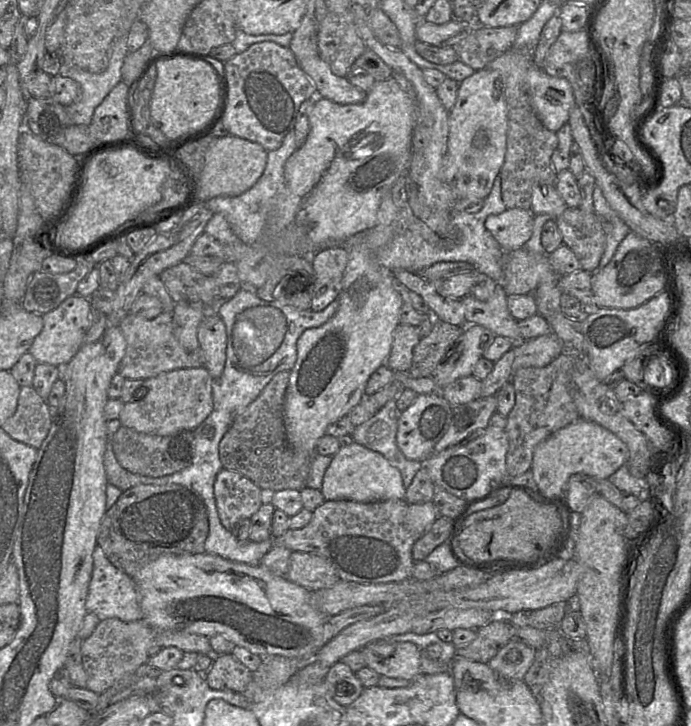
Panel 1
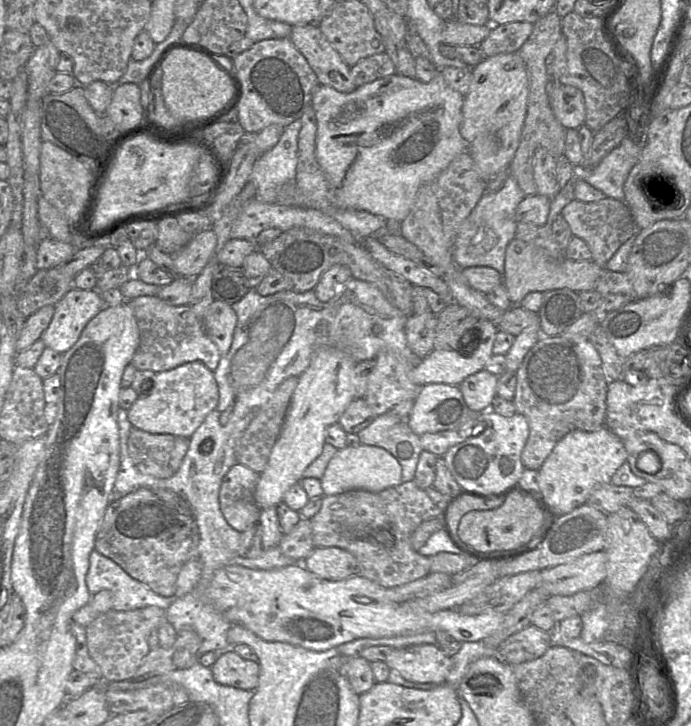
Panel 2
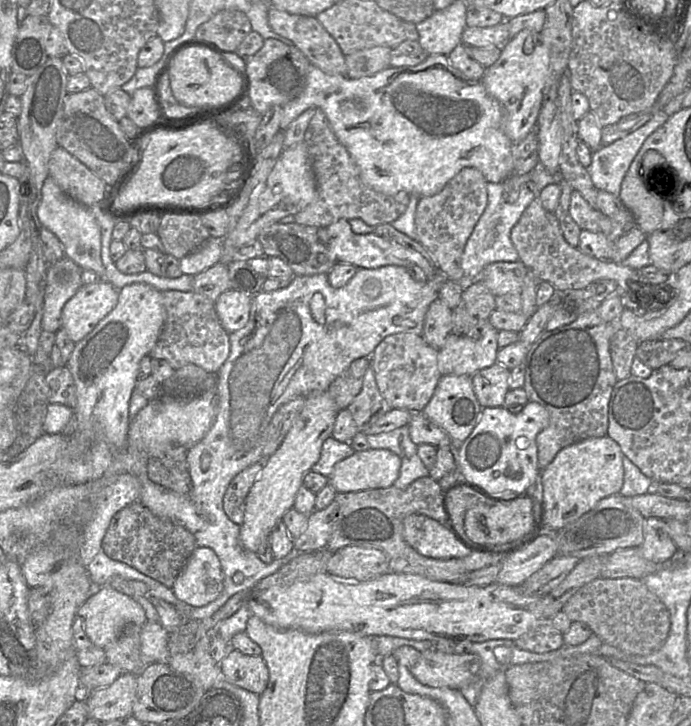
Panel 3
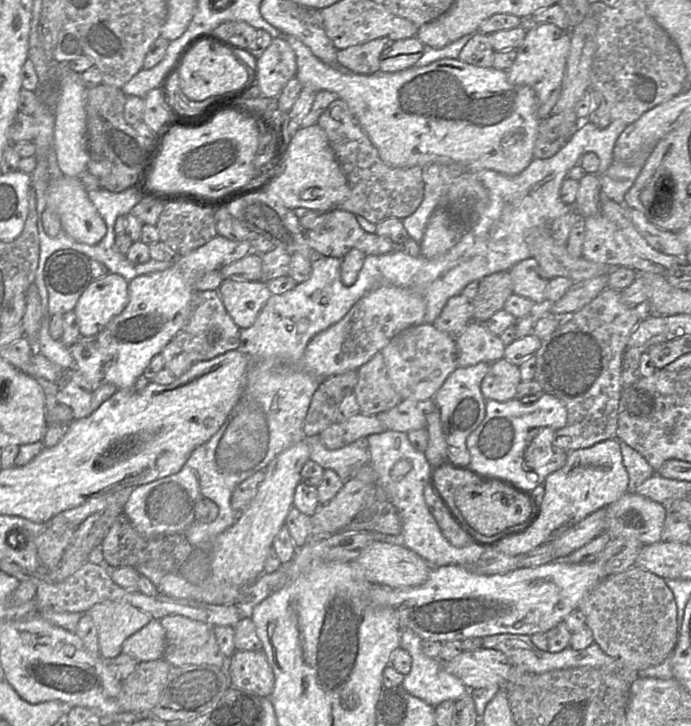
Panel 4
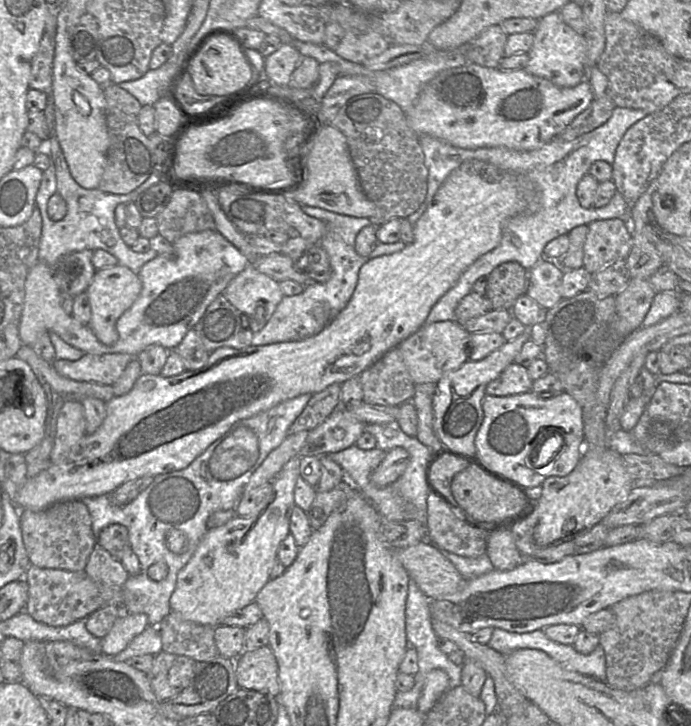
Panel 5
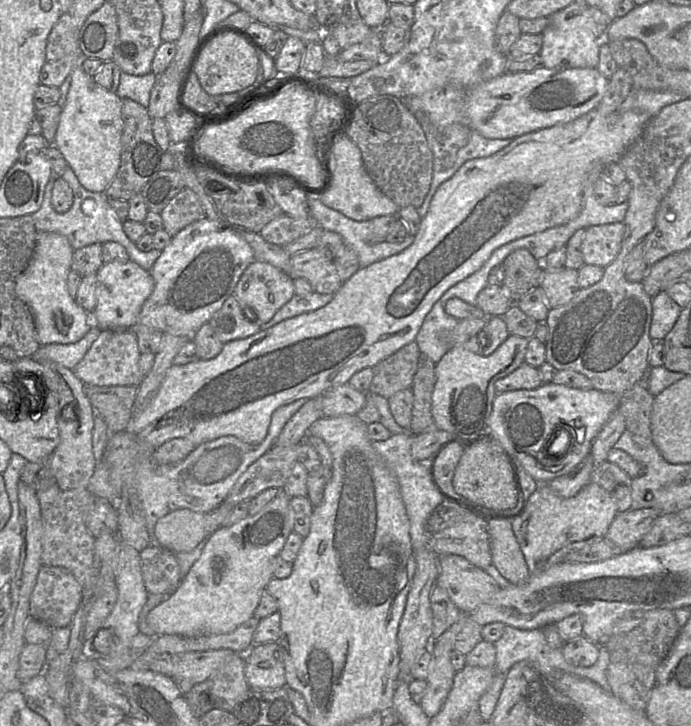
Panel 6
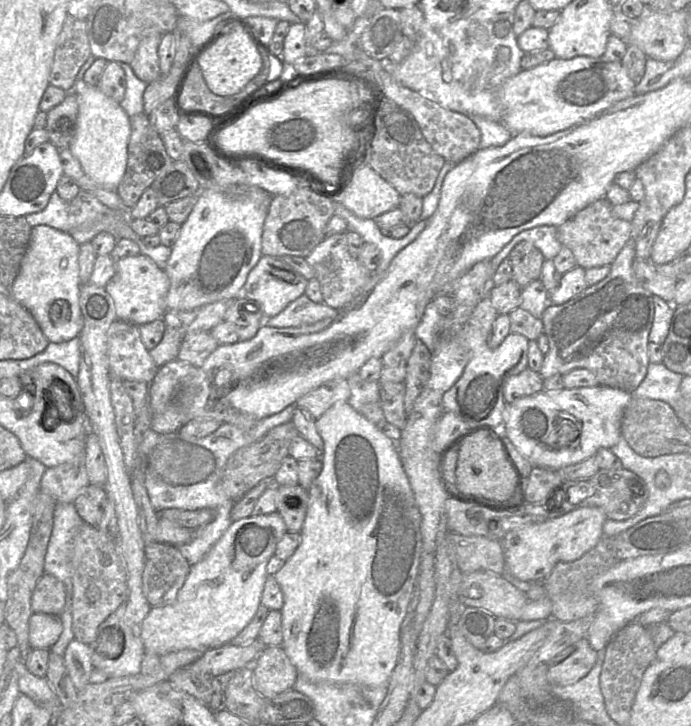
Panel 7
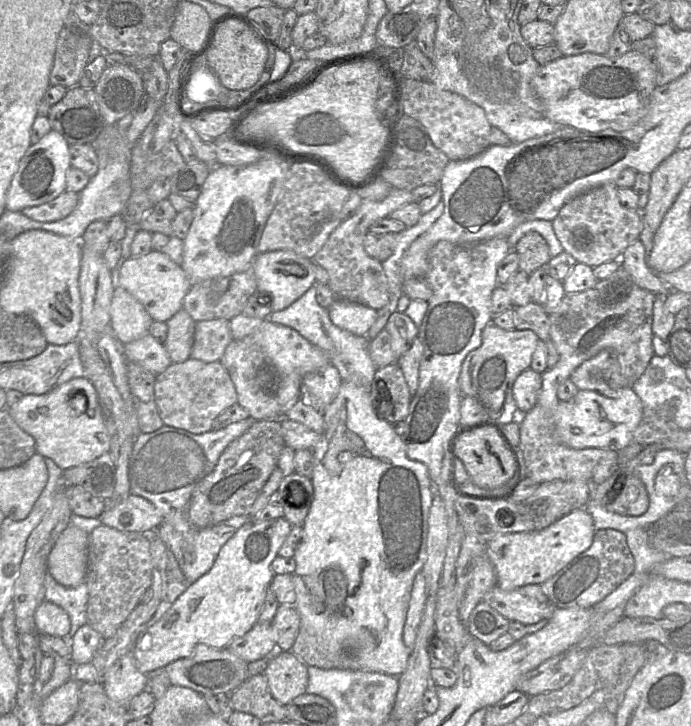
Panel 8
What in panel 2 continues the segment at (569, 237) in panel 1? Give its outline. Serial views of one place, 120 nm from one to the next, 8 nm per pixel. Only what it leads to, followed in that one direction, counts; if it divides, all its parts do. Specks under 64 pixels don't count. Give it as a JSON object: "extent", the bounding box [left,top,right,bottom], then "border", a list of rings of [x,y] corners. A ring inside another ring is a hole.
{"extent":[560,198,638,266],"border":[[[604,198],[597,202],[572,200],[560,213],[568,223],[573,237],[582,239],[589,247],[592,261],[600,266],[616,253],[628,239],[635,237],[638,228],[626,202]]]}

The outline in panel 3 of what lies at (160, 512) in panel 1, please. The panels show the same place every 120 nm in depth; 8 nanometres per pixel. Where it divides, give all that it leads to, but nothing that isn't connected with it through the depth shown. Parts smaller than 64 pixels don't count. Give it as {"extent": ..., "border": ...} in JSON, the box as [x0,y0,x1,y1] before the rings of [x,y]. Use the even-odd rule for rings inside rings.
{"extent":[102,501,196,589],"border":[[[139,501],[113,516],[102,540],[102,551],[109,558],[135,568],[170,589],[196,547],[194,535],[184,526],[153,514]]]}

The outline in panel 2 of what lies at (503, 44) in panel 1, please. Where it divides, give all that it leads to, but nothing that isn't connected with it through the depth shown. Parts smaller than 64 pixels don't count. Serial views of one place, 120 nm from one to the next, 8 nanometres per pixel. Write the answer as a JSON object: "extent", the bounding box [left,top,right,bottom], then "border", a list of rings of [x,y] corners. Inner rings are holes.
{"extent":[480,22,533,58],"border":[[[509,22],[494,25],[488,37],[480,44],[481,51],[486,58],[516,52],[528,39],[533,30],[530,22]]]}

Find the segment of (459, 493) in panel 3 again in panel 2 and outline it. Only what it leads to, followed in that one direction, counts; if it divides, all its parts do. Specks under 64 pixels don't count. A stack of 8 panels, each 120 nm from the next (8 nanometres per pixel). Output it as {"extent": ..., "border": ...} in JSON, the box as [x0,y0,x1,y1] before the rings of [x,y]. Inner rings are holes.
{"extent":[447,493,503,552],"border":[[[464,493],[452,501],[447,510],[447,523],[450,529],[450,536],[454,542],[466,552],[466,545],[458,536],[458,526],[462,517],[470,511],[492,510],[501,505],[503,498],[497,497],[478,497]]]}

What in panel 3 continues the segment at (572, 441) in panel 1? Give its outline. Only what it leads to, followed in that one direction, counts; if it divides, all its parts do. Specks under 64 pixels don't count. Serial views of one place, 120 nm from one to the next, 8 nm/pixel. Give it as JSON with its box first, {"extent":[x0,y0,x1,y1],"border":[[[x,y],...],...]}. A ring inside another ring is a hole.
{"extent":[541,435,624,532],"border":[[[608,435],[583,439],[560,450],[541,471],[545,531],[558,532],[590,511],[601,499],[619,493],[624,480],[622,461],[620,446]]]}

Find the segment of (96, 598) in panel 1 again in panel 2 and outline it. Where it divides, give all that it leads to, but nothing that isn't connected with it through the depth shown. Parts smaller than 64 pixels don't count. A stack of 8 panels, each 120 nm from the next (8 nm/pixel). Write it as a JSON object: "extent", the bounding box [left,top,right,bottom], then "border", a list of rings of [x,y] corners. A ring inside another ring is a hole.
{"extent":[86,549,174,611],"border":[[[95,549],[90,554],[86,585],[91,595],[101,590],[111,591],[113,594],[111,610],[114,611],[133,611],[148,606],[166,611],[174,599],[156,594]]]}

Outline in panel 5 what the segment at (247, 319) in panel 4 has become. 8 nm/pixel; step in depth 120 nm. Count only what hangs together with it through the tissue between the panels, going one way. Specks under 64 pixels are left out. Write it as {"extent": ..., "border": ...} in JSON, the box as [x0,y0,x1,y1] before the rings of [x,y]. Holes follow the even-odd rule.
{"extent":[222,264,284,333],"border":[[[250,264],[229,282],[222,294],[240,314],[248,316],[253,333],[266,325],[284,297],[279,282]]]}

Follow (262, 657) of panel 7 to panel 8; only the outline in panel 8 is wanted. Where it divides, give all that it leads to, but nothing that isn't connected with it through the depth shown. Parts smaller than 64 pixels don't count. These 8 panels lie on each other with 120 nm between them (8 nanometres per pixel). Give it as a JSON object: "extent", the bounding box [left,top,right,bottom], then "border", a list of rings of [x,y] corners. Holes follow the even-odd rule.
{"extent":[263,650,307,705],"border":[[[291,650],[283,651],[269,660],[263,674],[273,698],[282,705],[306,693],[307,665]]]}

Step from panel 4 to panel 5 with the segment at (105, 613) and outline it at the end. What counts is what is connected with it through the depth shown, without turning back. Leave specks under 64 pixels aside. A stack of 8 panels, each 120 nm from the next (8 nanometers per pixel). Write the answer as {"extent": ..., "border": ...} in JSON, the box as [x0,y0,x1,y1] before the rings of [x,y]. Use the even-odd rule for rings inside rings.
{"extent":[101,613,148,656],"border":[[[121,613],[109,632],[101,638],[102,653],[106,656],[118,654],[147,626],[148,617],[146,614]]]}

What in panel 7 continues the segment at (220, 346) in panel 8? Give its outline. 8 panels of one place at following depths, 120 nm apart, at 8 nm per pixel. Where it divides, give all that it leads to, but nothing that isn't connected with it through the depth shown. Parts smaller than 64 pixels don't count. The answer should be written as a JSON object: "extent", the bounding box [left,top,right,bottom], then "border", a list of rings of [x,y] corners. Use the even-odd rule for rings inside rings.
{"extent":[177,331,218,367],"border":[[[193,331],[185,334],[177,359],[200,367],[218,346],[218,342],[209,331]]]}

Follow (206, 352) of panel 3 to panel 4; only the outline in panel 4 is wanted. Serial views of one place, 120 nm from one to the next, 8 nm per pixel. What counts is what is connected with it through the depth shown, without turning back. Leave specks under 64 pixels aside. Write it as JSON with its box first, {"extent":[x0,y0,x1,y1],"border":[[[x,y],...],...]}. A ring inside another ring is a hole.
{"extent":[173,290,241,363],"border":[[[218,290],[195,291],[191,315],[173,340],[178,341],[196,363],[237,350],[240,345],[240,334],[241,329],[226,311]]]}

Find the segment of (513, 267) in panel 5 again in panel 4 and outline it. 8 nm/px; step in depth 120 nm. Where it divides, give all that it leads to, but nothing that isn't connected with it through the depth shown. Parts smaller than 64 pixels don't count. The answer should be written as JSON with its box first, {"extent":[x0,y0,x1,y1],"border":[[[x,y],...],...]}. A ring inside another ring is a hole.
{"extent":[471,271,513,324],"border":[[[500,271],[482,278],[479,281],[477,294],[471,301],[473,321],[483,324],[494,313],[503,310],[511,294],[513,288],[509,271]]]}

